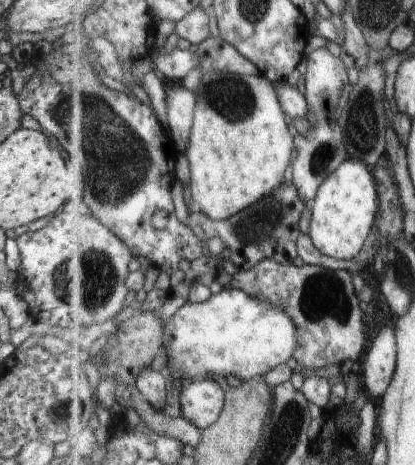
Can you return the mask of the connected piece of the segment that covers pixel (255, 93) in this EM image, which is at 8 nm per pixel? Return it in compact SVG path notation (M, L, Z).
M202 72L202 81L195 90L198 94L196 123L190 149L194 181L193 199L212 219L225 220L237 216L257 201L273 194L285 184L287 171L297 159L296 137L291 133L291 118L280 101L278 89L263 75L247 76L236 72Z

